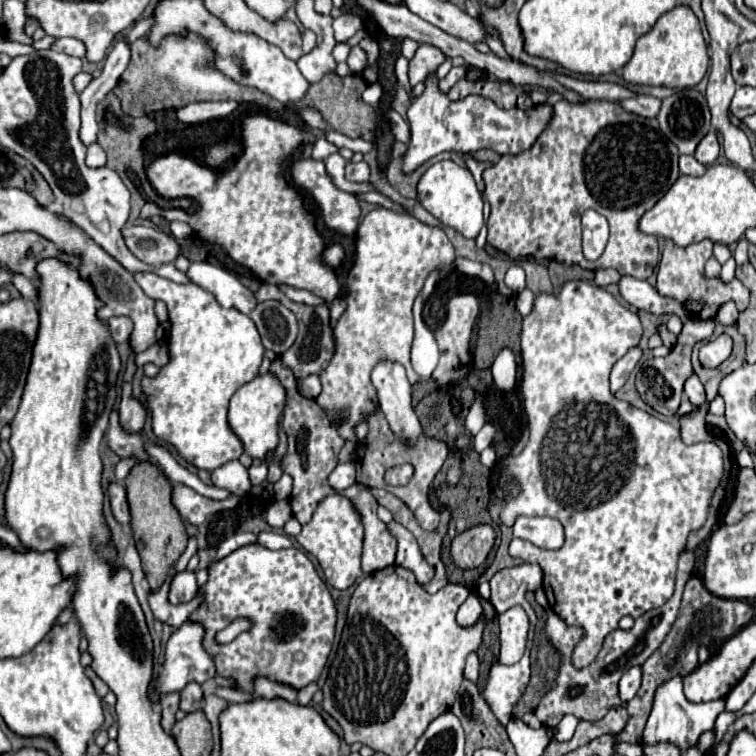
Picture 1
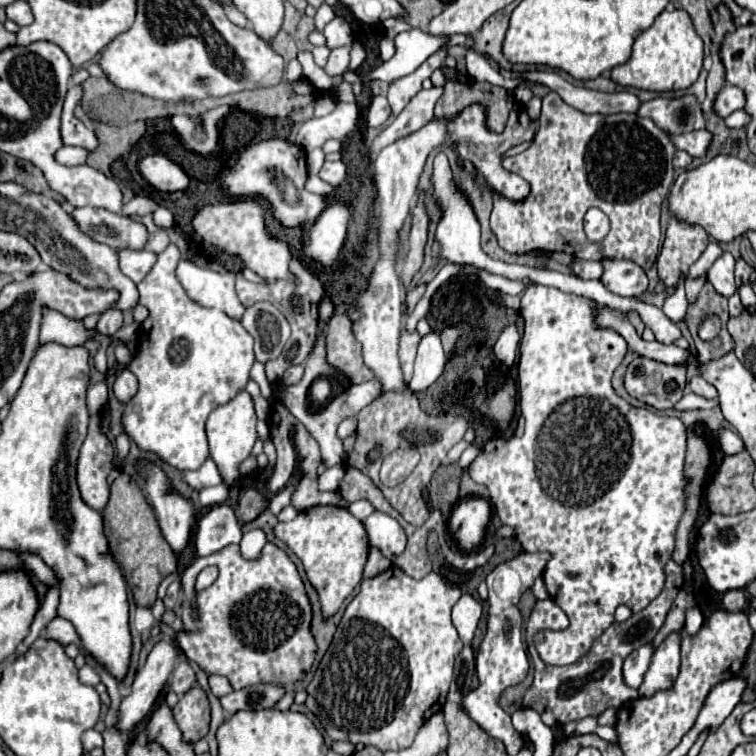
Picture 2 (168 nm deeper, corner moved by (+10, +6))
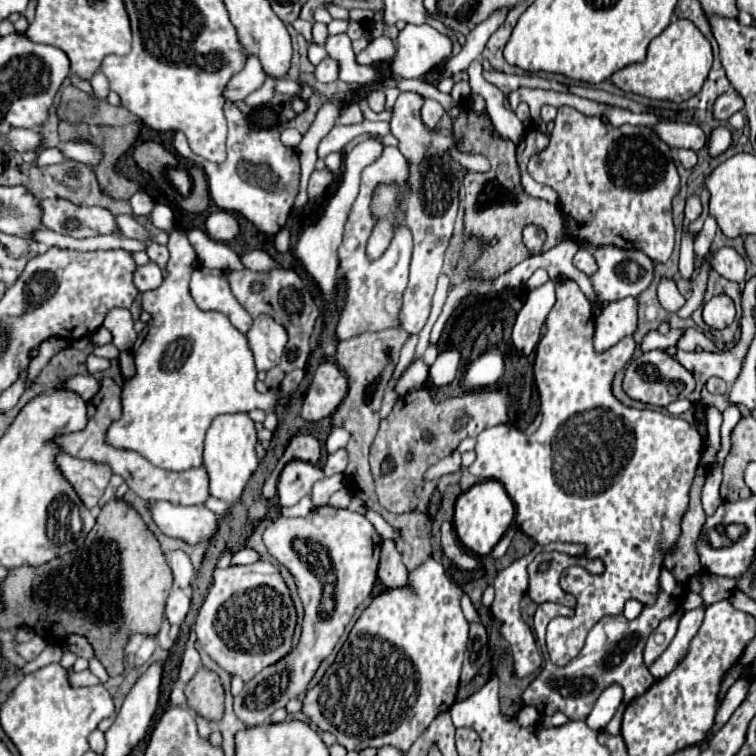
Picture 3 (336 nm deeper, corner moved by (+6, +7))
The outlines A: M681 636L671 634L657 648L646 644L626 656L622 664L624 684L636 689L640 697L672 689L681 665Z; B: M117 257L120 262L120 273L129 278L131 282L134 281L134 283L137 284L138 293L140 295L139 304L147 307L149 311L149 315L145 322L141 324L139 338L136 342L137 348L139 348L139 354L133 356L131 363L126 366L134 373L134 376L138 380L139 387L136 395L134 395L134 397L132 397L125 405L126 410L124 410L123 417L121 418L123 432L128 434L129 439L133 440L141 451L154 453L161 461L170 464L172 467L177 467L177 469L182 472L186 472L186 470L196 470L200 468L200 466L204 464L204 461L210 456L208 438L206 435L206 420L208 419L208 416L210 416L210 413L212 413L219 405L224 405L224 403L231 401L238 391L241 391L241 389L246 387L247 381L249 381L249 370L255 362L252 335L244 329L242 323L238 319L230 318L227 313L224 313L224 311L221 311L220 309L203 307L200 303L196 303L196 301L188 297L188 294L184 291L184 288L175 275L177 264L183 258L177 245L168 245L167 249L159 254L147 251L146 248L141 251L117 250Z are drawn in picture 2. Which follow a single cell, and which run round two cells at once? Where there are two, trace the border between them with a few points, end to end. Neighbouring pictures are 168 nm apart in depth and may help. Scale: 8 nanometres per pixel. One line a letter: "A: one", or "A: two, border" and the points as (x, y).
A: two, border (655, 648), (646, 669), (637, 690)
B: two, border (157, 254), (154, 264), (136, 283)

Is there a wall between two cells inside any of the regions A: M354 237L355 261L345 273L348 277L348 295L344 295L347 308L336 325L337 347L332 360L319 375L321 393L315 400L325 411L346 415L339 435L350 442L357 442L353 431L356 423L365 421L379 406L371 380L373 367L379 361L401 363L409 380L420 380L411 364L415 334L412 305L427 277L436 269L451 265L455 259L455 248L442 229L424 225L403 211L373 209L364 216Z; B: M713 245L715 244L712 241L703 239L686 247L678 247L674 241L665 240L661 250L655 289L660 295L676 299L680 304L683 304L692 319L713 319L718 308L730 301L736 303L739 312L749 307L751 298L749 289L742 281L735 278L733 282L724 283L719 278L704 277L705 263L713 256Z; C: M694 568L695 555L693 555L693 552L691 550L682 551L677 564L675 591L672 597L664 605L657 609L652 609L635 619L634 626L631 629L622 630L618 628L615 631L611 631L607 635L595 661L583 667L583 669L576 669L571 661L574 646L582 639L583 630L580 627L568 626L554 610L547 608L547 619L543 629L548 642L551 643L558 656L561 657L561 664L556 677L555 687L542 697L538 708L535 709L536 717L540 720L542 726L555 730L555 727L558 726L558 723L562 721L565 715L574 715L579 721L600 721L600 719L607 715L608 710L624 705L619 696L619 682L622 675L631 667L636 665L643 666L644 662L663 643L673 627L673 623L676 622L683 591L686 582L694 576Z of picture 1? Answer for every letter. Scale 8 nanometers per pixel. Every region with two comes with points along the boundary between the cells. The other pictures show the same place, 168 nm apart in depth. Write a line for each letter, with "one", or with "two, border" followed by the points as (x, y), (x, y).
A: one
B: one
C: one

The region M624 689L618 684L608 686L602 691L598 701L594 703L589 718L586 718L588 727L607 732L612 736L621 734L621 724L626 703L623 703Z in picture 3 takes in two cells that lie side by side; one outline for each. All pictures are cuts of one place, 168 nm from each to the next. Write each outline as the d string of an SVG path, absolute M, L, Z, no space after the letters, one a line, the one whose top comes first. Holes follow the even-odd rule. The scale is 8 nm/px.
M612 684L612 686L603 690L600 697L598 697L598 701L594 703L589 718L585 720L588 727L603 731L608 722L614 717L618 707L623 704L623 696L624 689L618 684Z
M623 703L620 707L618 707L618 710L614 713L614 717L612 717L612 720L610 720L608 725L606 725L606 728L604 728L604 732L607 732L607 734L611 734L612 736L621 734L621 724L626 708L626 703Z

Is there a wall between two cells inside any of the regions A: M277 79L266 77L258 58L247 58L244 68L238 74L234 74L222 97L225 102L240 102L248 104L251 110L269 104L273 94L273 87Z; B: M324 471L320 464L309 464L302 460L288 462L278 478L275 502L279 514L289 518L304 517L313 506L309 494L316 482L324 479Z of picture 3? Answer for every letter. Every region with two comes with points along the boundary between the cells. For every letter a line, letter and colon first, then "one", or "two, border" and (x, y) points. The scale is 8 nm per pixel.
A: two, border (266, 77), (262, 85), (252, 91), (244, 100)
B: two, border (308, 496), (305, 495), (293, 505), (281, 506), (279, 508)

